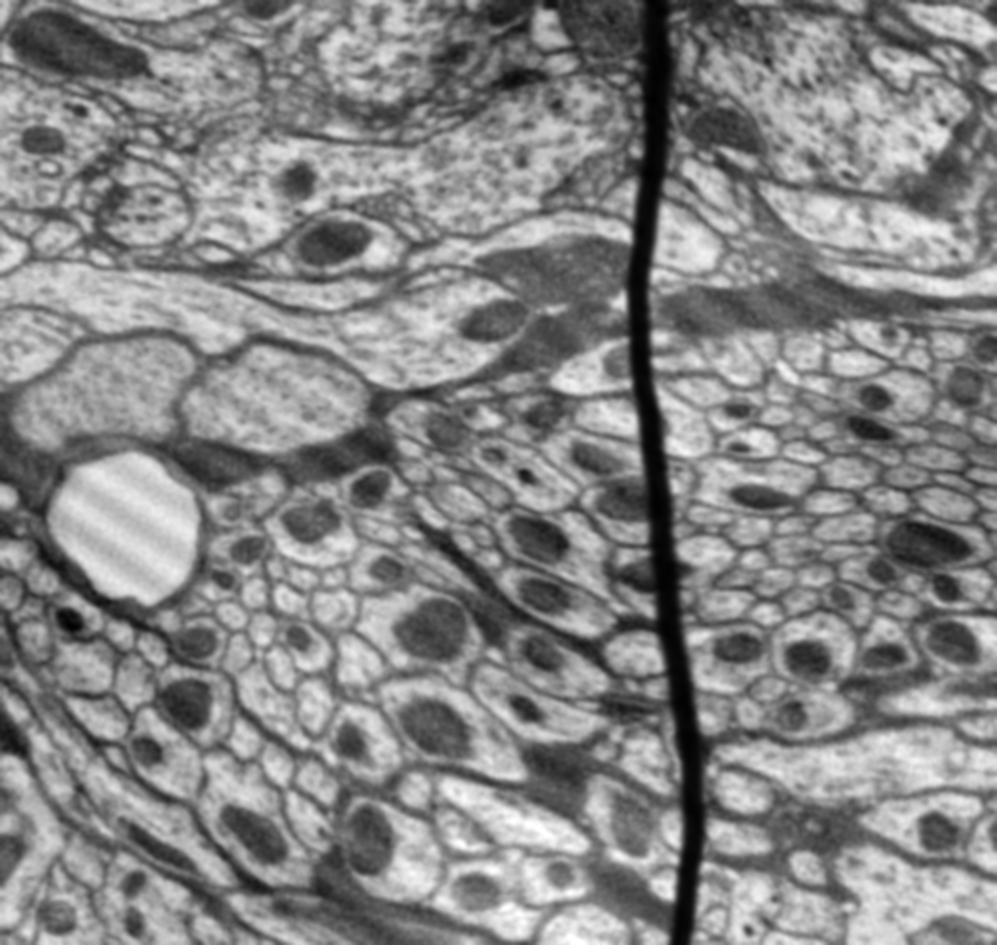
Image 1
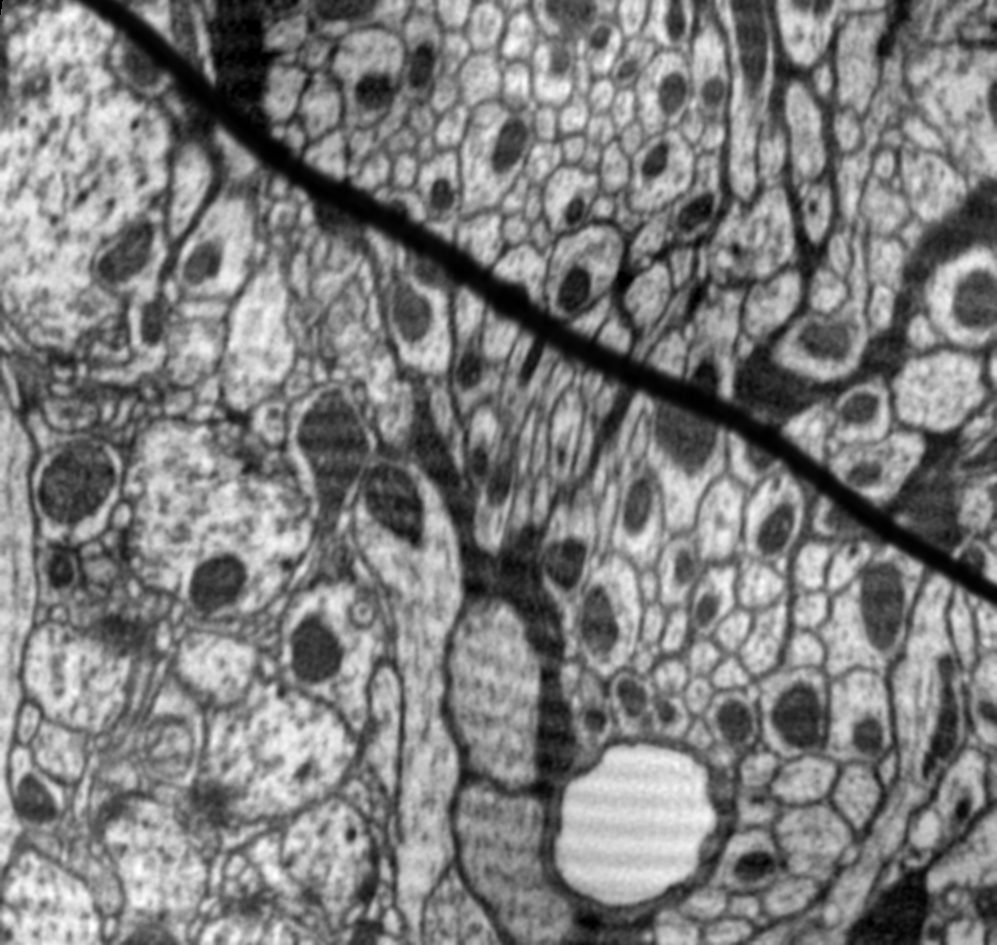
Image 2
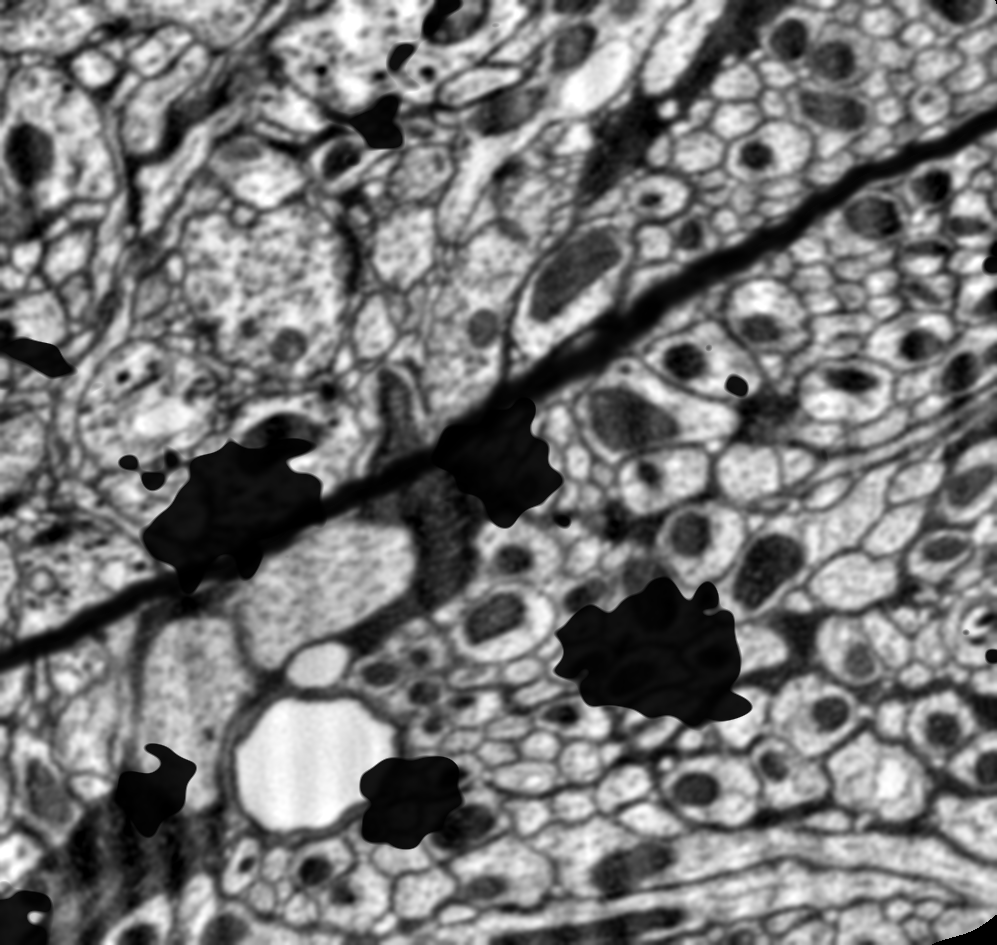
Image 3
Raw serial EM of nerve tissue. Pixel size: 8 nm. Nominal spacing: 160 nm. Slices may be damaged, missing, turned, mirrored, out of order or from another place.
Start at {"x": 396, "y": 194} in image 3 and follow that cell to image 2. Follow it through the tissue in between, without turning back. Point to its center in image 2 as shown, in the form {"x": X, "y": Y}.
{"x": 196, "y": 344}

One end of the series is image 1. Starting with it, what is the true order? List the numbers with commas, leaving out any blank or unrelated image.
1, 2, 3

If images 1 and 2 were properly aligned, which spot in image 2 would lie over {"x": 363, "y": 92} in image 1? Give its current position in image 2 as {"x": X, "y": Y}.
{"x": 134, "y": 692}

